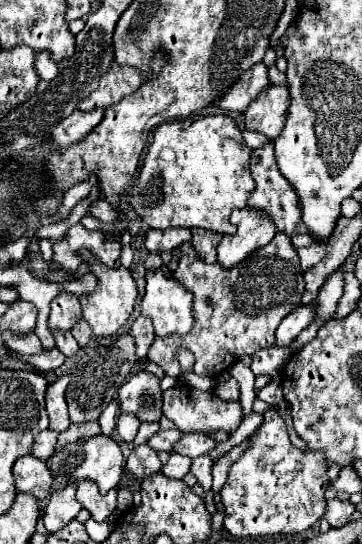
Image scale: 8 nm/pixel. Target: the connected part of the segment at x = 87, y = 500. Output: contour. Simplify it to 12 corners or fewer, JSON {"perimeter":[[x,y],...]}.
{"perimeter":[[82,478],[76,500],[96,522],[116,508],[116,488],[102,496],[96,482]]}

